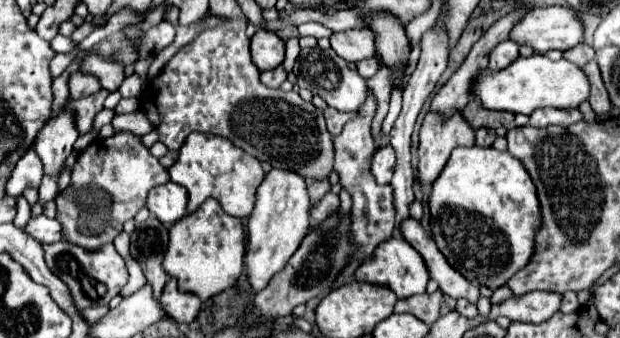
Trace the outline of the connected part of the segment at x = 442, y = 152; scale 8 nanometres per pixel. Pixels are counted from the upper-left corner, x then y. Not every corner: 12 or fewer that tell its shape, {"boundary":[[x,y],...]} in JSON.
{"boundary":[[429,111],[419,133],[419,181],[431,185],[451,151],[475,145],[461,111]]}

